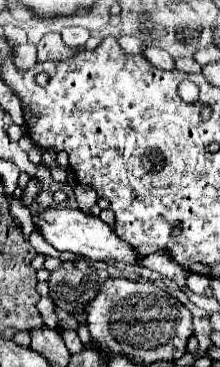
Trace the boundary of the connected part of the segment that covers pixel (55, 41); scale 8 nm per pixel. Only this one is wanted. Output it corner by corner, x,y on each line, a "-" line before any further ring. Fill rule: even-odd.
51,32
51,34
43,36
43,40
37,44
37,54
39,54
39,60
67,60
67,58
73,58
75,54
79,54
79,52
97,48
99,42
101,42
99,38
89,38
89,42
85,46
71,48
61,40
59,32

